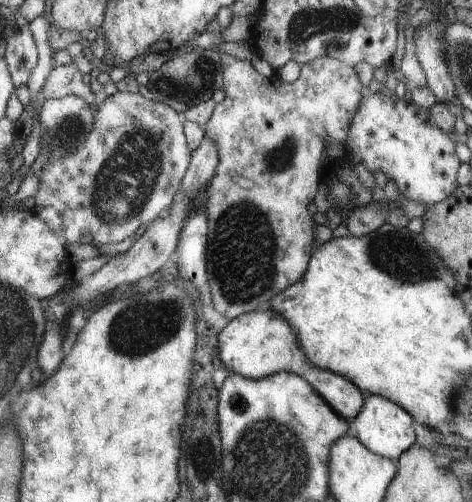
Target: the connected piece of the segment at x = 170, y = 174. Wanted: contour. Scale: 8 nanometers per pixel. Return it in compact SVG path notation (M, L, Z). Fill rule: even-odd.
M116 92L97 105L92 127L80 147L60 159L52 158L41 169L32 211L63 237L64 242L97 246L116 243L132 235L142 223L154 221L158 213L172 203L191 161L191 152L182 133L182 121L174 109L164 103L148 101L138 92Z

